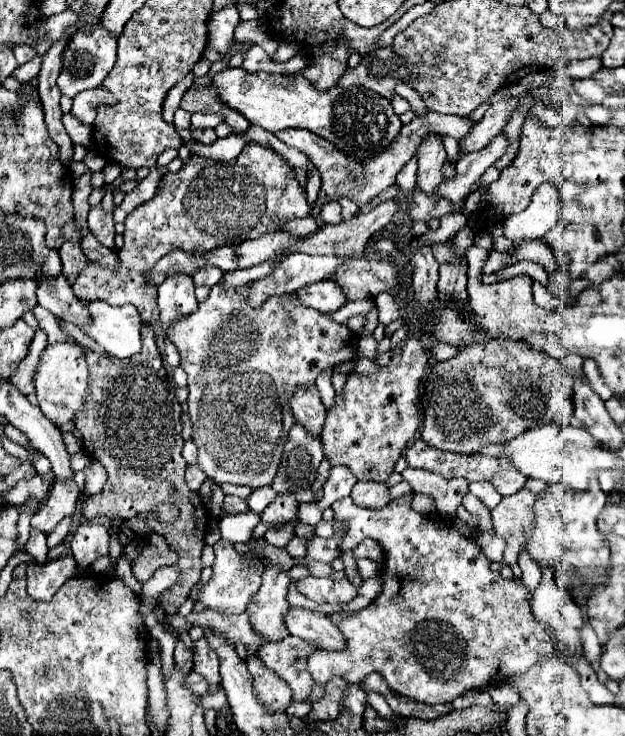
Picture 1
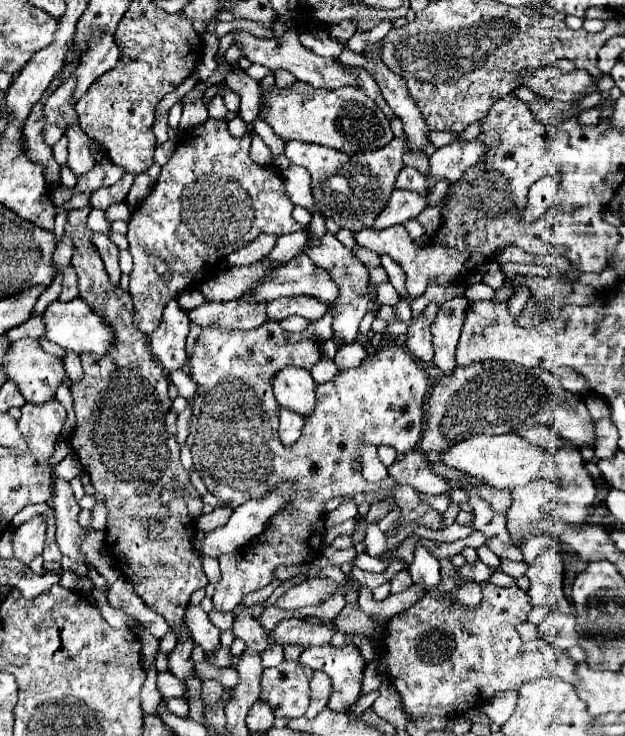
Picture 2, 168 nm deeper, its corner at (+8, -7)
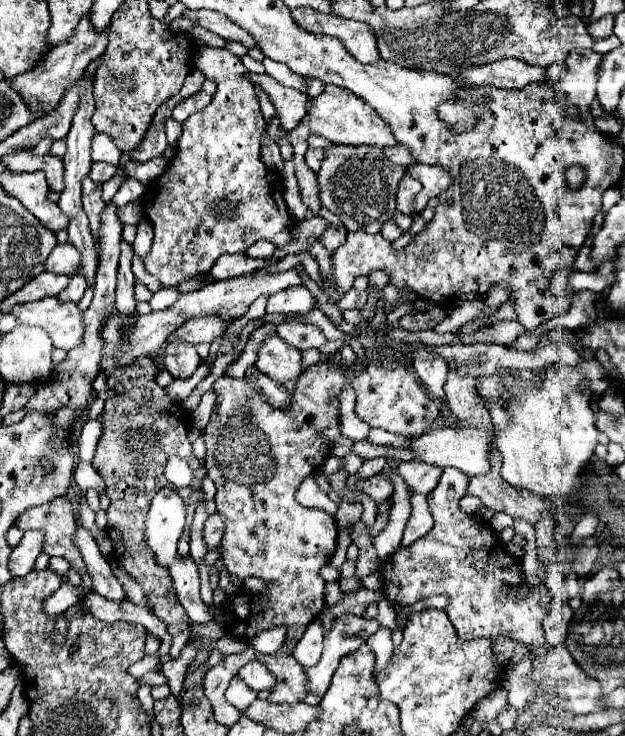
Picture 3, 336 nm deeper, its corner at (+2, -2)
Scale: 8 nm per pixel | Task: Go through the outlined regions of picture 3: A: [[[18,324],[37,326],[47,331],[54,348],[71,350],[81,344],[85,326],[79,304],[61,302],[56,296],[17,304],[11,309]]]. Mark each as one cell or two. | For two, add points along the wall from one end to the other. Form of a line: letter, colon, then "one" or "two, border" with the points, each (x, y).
A: one

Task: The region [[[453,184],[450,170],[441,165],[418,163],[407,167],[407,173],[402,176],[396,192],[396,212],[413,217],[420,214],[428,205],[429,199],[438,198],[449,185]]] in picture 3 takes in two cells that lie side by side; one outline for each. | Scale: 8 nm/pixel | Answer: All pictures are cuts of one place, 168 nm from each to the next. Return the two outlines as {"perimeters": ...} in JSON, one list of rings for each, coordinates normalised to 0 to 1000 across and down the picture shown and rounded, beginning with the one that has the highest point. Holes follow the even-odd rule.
{"perimeters":[[[[662,223],[651,227],[650,236],[670,249],[670,260],[661,274],[661,293],[672,291],[682,283],[686,270],[701,269],[718,251],[725,250],[720,231],[706,224]]],[[[654,236],[643,239],[634,261],[634,288],[661,295],[661,274],[669,260],[669,245]]]]}

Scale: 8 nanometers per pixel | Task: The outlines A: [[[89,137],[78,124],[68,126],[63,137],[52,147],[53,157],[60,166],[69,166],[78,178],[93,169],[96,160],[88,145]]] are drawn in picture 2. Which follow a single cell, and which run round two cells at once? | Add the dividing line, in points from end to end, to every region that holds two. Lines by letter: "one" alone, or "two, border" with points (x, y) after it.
A: two, border (64, 134), (67, 140), (66, 165)

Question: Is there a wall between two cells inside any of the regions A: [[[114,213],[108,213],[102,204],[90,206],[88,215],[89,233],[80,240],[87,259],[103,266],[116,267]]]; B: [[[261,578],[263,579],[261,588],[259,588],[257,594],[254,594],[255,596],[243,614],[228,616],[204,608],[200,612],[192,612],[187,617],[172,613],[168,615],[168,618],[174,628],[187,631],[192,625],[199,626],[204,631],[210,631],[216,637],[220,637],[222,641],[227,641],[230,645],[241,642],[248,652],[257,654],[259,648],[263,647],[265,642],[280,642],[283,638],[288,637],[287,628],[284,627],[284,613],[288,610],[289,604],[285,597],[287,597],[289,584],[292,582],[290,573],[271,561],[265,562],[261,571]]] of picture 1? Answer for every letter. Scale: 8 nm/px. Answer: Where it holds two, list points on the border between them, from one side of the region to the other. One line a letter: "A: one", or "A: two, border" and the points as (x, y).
A: two, border (90, 230), (100, 244), (114, 250)
B: two, border (246, 610), (250, 623), (265, 641)

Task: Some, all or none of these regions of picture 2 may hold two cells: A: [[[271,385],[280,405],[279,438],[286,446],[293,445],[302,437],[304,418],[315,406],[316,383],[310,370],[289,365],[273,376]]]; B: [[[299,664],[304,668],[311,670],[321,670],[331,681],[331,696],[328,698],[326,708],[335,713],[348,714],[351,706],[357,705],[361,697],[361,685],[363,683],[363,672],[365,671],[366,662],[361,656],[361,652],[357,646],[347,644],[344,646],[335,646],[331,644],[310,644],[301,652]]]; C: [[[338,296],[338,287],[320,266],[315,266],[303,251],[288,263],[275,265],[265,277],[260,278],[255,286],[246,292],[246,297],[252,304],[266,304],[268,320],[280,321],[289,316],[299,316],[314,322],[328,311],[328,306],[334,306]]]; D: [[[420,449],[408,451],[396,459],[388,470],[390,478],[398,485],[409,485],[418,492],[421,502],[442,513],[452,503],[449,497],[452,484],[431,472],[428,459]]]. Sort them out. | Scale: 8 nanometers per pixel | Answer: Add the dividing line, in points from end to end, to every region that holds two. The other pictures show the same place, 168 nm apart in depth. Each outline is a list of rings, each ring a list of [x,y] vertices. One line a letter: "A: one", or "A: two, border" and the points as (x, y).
A: two, border (280, 407), (285, 406), (293, 409), (303, 418)
B: one
C: two, border (265, 303), (280, 296), (308, 295), (328, 305)
D: two, border (448, 492), (440, 492), (435, 495), (418, 494)

